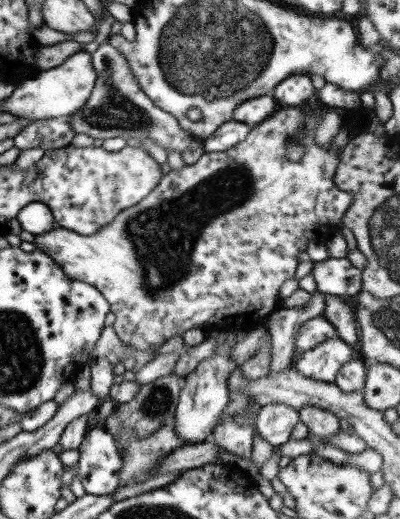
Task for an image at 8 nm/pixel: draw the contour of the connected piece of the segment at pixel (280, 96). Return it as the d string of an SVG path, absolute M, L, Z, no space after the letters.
M295 74L281 81L271 94L278 103L287 104L288 107L304 107L316 100L317 90L313 86L310 75Z

